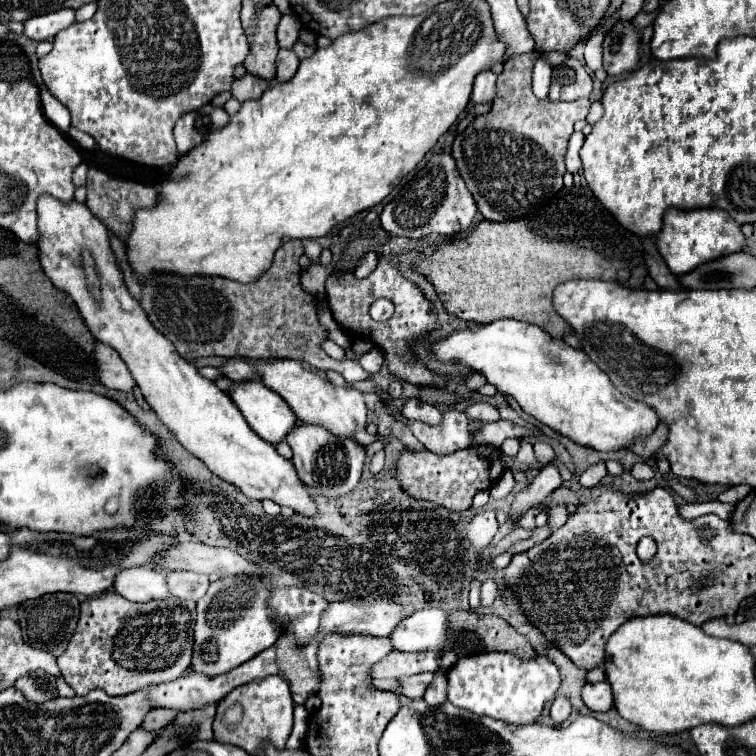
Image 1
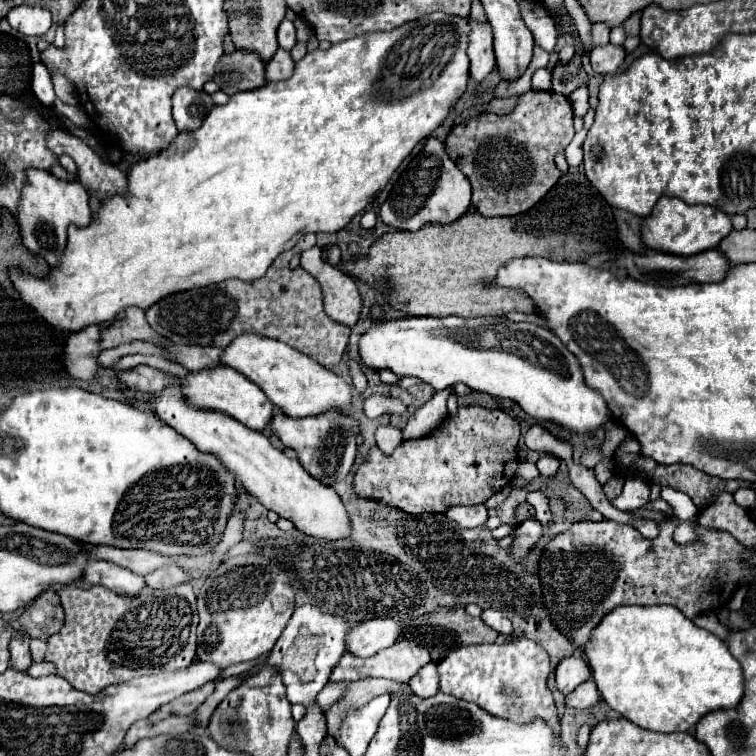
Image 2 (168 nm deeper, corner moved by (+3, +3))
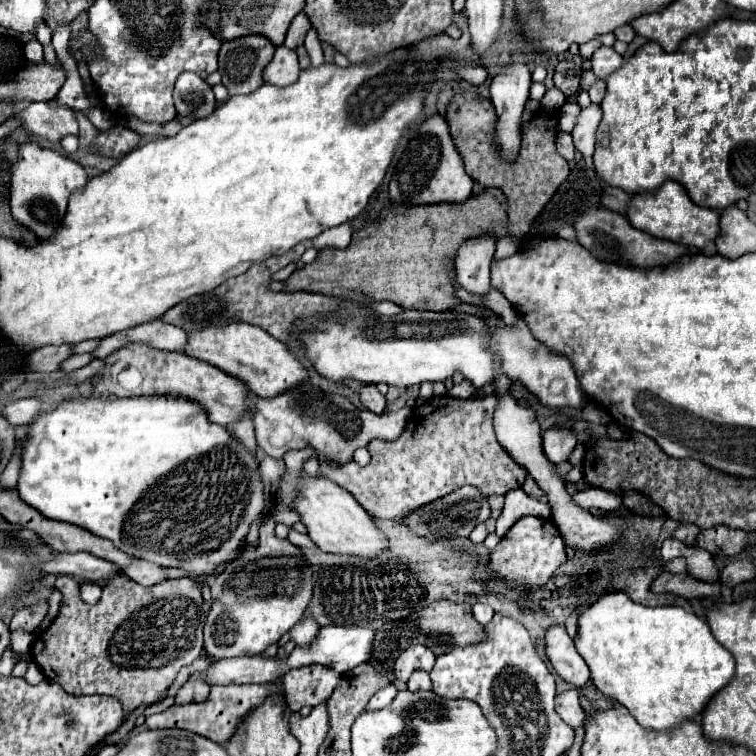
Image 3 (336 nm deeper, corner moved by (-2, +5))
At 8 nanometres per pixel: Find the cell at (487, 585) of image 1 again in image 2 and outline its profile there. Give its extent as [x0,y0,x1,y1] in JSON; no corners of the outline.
[436,609,560,737]

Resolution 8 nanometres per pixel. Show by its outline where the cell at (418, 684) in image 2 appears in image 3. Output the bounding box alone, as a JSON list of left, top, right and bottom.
[407,671,431,691]

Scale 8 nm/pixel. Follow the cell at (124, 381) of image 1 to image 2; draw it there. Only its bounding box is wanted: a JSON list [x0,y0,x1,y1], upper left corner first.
[62,325,102,381]

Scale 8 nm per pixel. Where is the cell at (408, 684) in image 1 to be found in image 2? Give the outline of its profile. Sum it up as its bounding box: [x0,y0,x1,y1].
[326,677,408,739]

